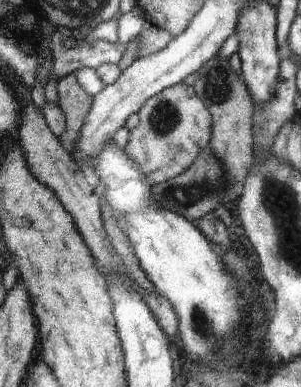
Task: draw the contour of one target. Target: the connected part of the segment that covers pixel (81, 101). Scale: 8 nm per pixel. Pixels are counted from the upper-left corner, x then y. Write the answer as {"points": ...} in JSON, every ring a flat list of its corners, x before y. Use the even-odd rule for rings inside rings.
{"points":[[71,71,59,79,57,88,58,105,66,117,65,139,62,136,61,141,65,141,63,147,70,151,70,142,78,136,93,97,79,85,75,71]]}

